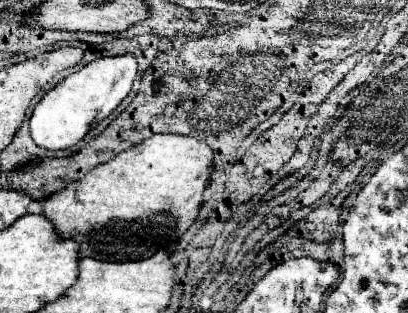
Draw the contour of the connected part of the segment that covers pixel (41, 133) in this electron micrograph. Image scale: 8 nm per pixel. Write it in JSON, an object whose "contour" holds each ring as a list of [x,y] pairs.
{"contour":[[[130,54],[102,56],[56,84],[34,108],[30,132],[34,142],[46,150],[66,150],[80,142],[86,132],[102,122],[128,96],[136,78],[136,60]]]}

